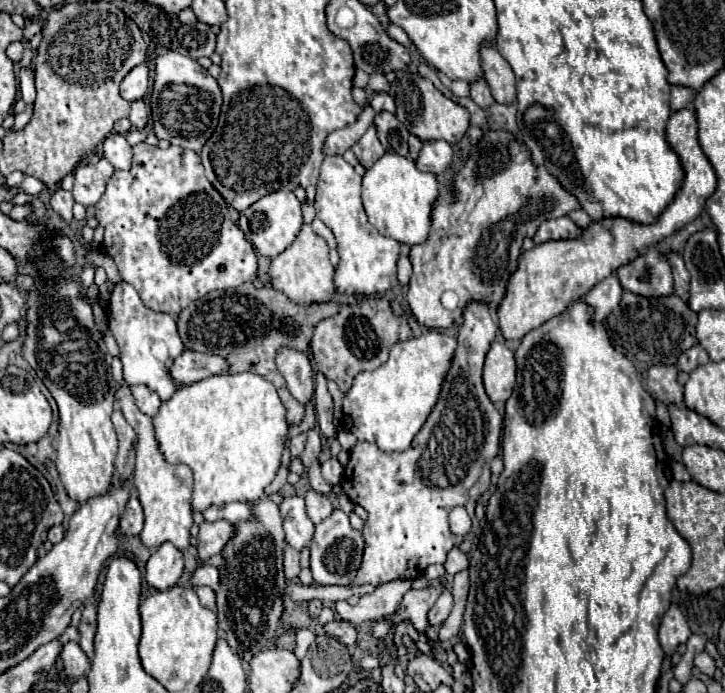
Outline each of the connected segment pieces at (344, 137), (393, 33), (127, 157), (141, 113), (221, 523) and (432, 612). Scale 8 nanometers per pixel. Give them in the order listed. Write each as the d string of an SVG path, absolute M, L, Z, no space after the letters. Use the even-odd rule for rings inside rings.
M364 106L362 114L358 116L358 120L342 130L334 130L332 134L328 134L326 142L324 142L324 148L322 148L322 154L326 156L334 156L334 154L344 154L348 148L352 148L360 136L368 130L368 126L374 122L374 116L376 112L370 108L370 106Z
M390 24L386 30L388 36L390 38L394 38L396 42L400 42L400 44L404 44L404 46L408 46L410 44L410 38L408 38L408 34L400 28L400 26L394 26L394 24Z
M110 134L104 140L104 158L116 170L128 170L132 162L132 148L122 134Z
M144 100L132 102L132 108L130 108L130 116L128 118L130 118L132 126L136 126L138 130L142 130L146 126L146 122L148 122L148 108L146 108Z
M216 520L216 522L202 522L200 532L198 532L198 560L206 562L214 554L220 554L224 544L230 540L234 534L232 524L226 520Z
M448 590L442 592L442 596L436 600L436 604L428 610L428 622L430 626L440 626L452 610L452 594Z

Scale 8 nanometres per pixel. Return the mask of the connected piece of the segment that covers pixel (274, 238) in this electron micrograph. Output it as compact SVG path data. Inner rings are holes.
M278 190L278 192L272 192L272 194L260 198L244 212L244 216L248 218L248 224L252 230L252 238L250 238L252 246L262 256L268 256L268 258L276 258L280 252L284 252L294 242L296 234L302 228L300 202L290 190Z

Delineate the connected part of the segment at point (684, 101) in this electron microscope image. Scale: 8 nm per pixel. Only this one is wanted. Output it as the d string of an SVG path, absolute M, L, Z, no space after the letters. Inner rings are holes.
M672 86L672 98L670 98L670 110L678 112L690 106L692 96L696 94L696 90L692 88L682 88L682 86Z

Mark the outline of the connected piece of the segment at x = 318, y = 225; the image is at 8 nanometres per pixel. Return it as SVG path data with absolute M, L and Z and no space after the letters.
M315 219L311 226L316 234L322 236L327 241L330 248L335 249L337 247L335 237L331 230L320 219Z

